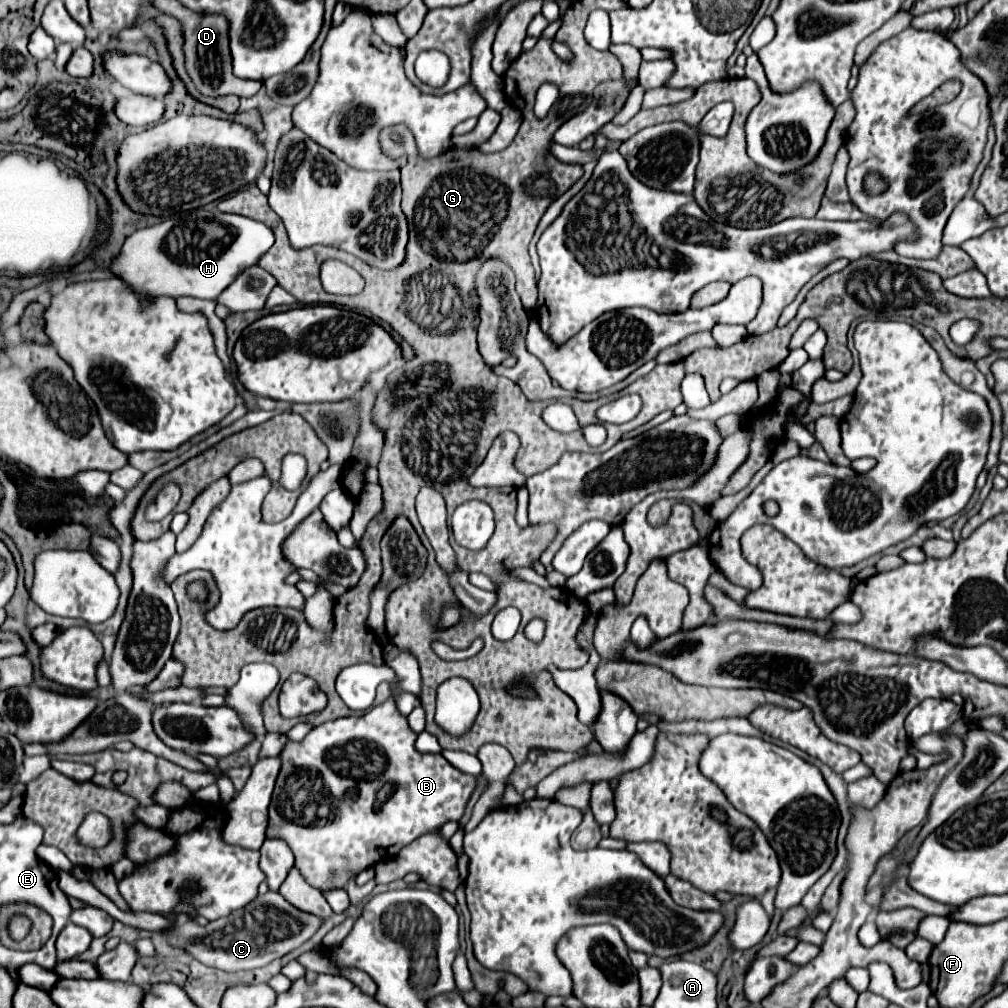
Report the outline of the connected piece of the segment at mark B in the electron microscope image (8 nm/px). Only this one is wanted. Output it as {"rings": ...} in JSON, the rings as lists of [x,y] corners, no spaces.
{"rings":[[[389,698],[363,716],[345,716],[319,724],[301,742],[285,746],[281,754],[283,766],[269,806],[267,838],[279,838],[289,844],[297,870],[311,886],[343,888],[351,874],[359,874],[379,862],[379,848],[395,852],[433,828],[463,816],[475,778],[453,768],[441,754],[417,752],[415,738],[417,734],[409,728],[407,718],[399,714],[395,700]]]}

